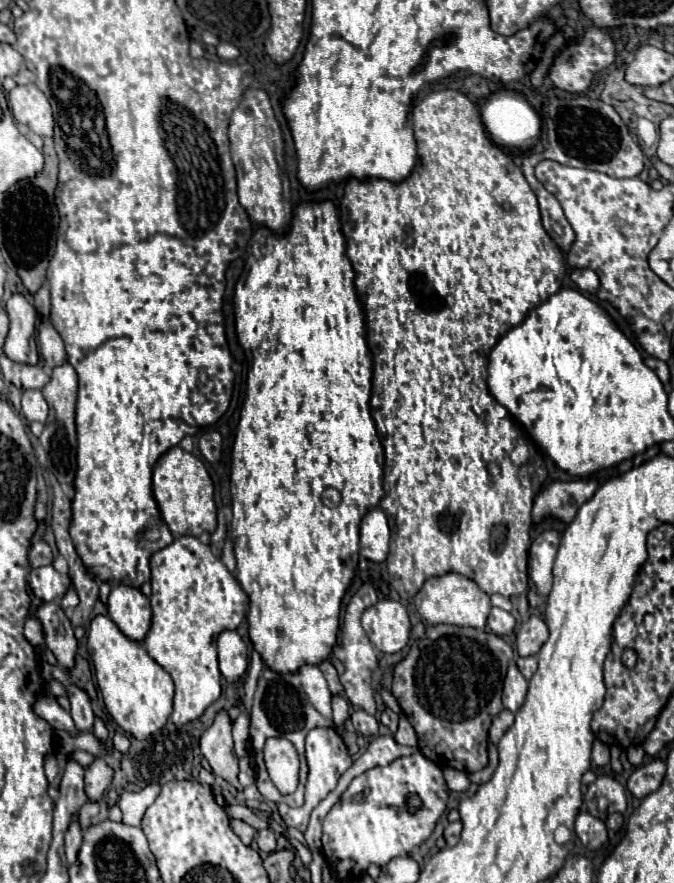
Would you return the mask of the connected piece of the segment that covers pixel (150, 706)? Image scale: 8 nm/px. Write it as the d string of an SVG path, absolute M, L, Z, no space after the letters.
M97 615L89 627L87 649L95 665L95 677L105 707L125 733L137 739L147 739L147 735L167 723L173 707L173 679L149 657L141 641L133 641L123 635L107 615Z

